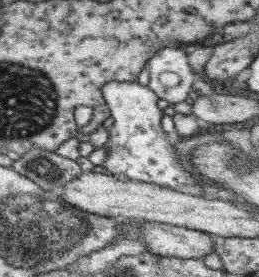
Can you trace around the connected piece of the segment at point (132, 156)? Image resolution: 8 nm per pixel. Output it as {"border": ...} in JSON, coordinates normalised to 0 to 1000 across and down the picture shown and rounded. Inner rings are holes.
{"border":[[[525,292],[398,300],[390,332],[436,430],[432,451],[417,462],[417,498],[398,520],[409,531],[409,574],[394,581],[394,610],[409,610],[429,635],[656,682],[703,675],[722,697],[772,708],[780,675],[764,664],[768,632],[726,621],[718,603],[695,596],[676,538],[649,513],[649,495],[618,455],[618,422],[629,412],[602,383],[610,354],[595,332]]]}

